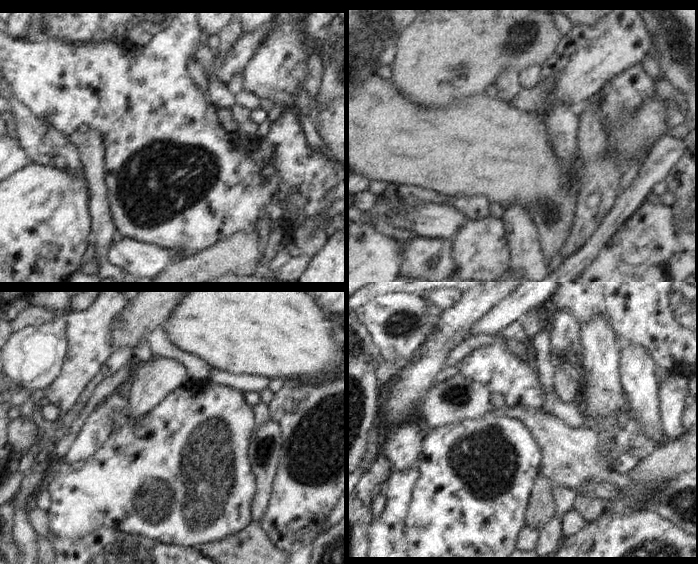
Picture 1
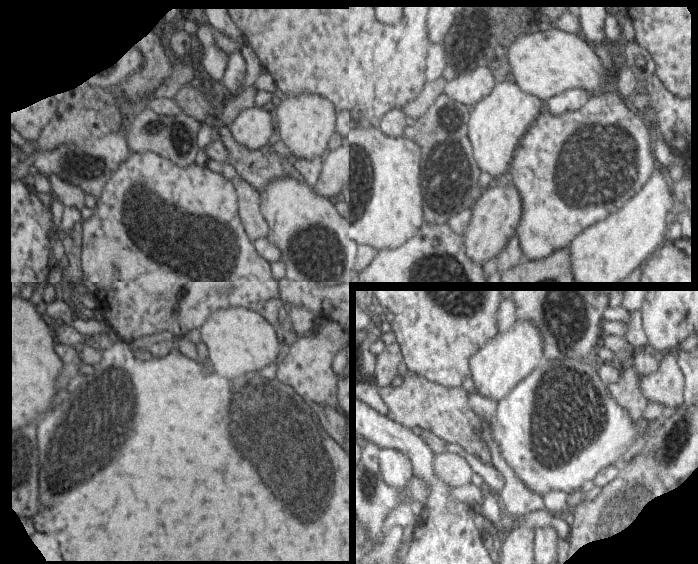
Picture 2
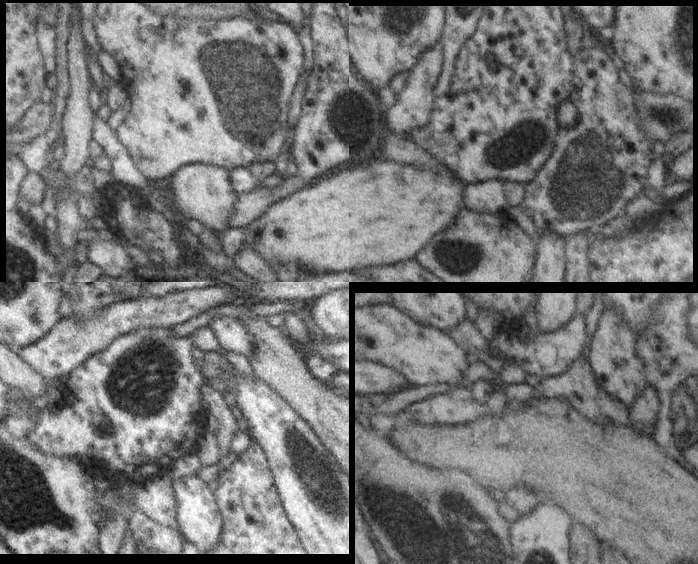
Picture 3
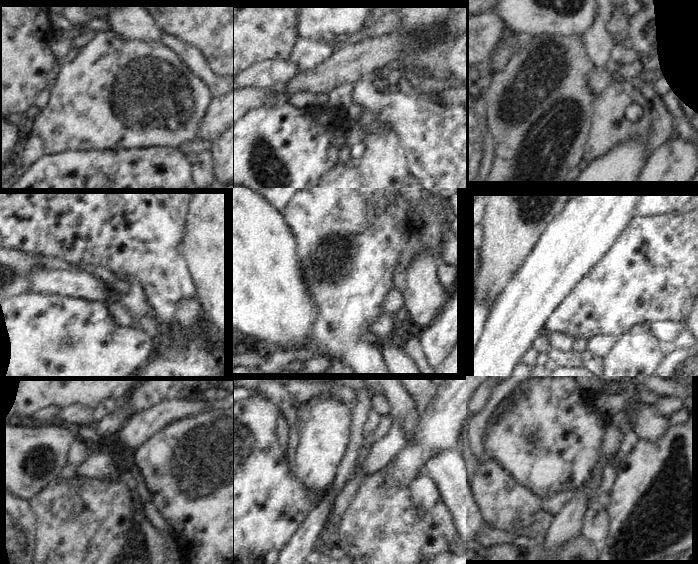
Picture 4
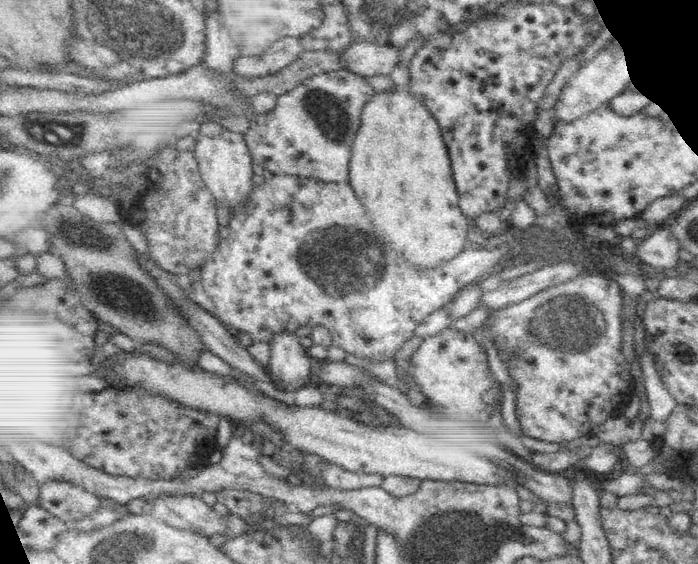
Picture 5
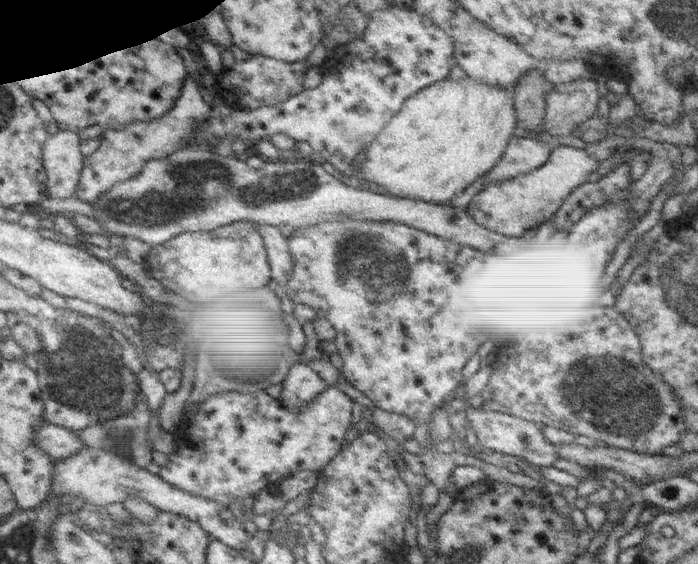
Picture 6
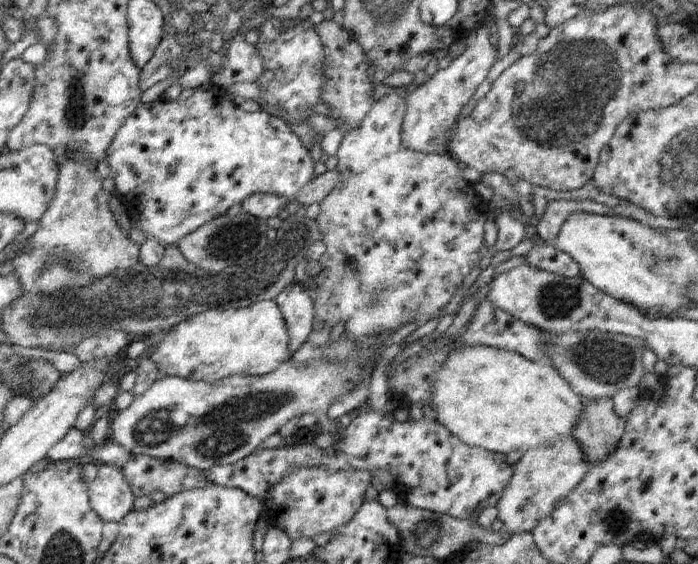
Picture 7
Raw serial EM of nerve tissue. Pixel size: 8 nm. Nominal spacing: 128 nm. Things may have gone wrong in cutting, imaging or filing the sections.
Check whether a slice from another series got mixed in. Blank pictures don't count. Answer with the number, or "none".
2

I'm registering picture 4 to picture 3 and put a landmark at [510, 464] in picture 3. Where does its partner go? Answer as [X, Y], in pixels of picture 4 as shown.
[453, 82]

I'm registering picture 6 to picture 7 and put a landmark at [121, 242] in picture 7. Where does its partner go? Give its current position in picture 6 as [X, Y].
[146, 391]

